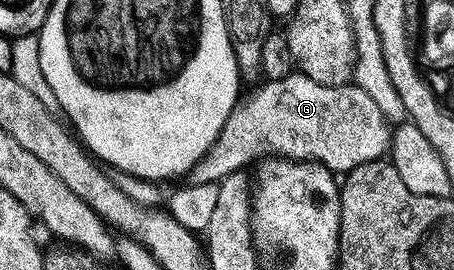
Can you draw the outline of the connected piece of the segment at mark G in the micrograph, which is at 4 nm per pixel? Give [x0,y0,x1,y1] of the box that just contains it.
[187,71,391,184]

